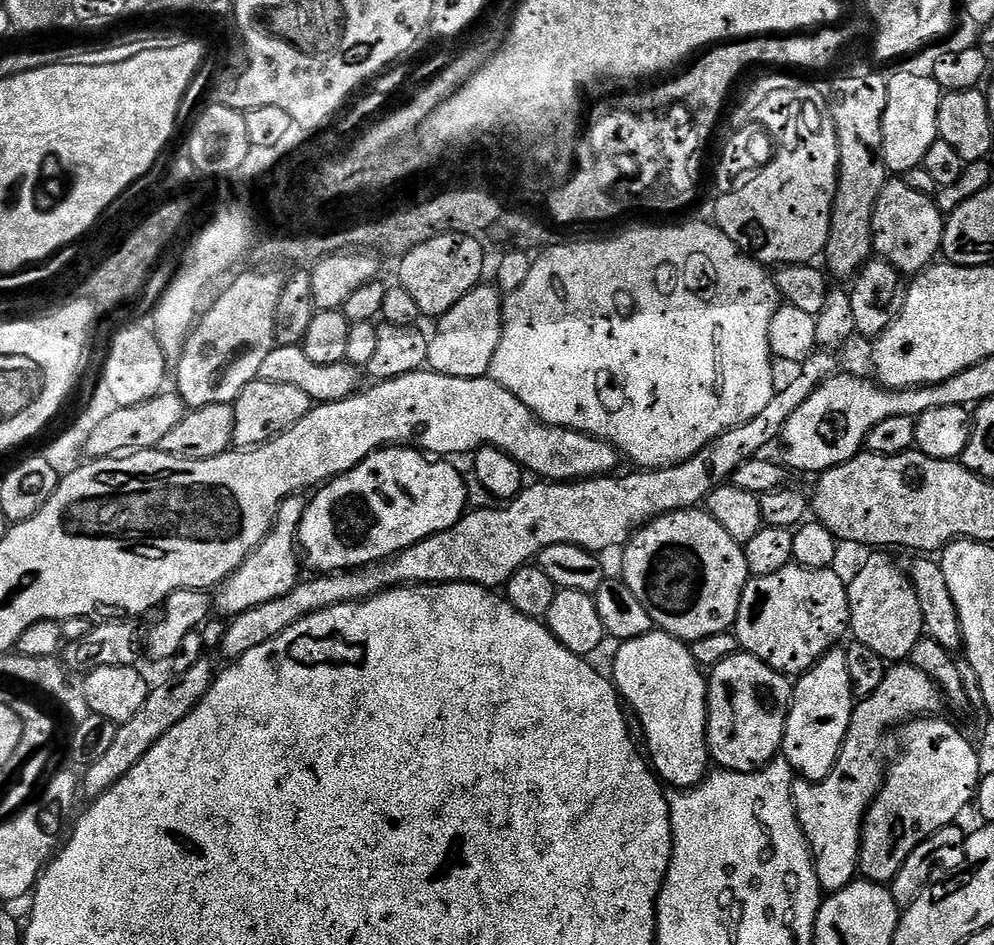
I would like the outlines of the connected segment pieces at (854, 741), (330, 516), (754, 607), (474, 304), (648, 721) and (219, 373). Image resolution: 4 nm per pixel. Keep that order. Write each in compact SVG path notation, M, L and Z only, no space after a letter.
M910 662L893 663L885 671L882 686L878 686L874 694L863 697L853 707L850 730L846 730L838 762L831 774L817 781L793 779L792 801L800 829L812 852L812 865L821 893L840 892L857 879L864 816L884 784L886 756L884 760L883 748L888 728L895 729L909 720L939 713L936 711L940 704L942 708L940 689L926 673Z
M389 446L371 452L349 472L327 481L317 496L307 501L298 541L307 567L309 564L317 573L333 574L373 566L454 527L465 515L468 486L452 465L455 463L429 458L413 448Z
M793 562L787 568L778 570L778 574L766 574L749 579L744 587L742 602L738 606L734 631L736 643L743 651L766 662L774 671L783 672L789 678L796 678L837 647L844 635L849 635L851 622L845 577L840 577L832 568L810 570Z
M477 286L466 293L445 316L439 317L436 333L428 341L427 367L454 378L488 376L494 350L498 350L502 323L502 296L495 287Z
M653 630L642 638L625 640L619 645L612 660L610 679L620 694L621 701L636 715L644 740L648 743L646 756L657 777L669 789L694 788L709 775L710 753L708 750L708 681L705 673L694 662L691 647L685 641L669 636L667 632Z
M244 272L216 301L208 313L199 317L198 323L187 333L188 341L180 352L180 361L175 361L175 391L179 392L189 409L211 404L232 404L242 394L251 380L257 379L262 370L262 361L274 347L274 314L278 298L284 289L285 277L276 272Z

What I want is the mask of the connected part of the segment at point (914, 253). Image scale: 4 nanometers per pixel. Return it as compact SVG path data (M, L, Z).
M889 179L878 198L872 219L872 246L879 259L895 266L901 274L919 274L941 251L946 216L938 210L931 195L927 196L900 180L903 179Z

